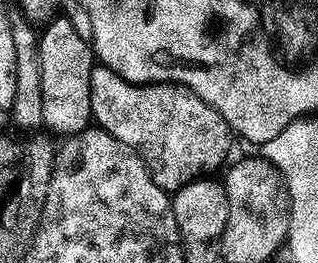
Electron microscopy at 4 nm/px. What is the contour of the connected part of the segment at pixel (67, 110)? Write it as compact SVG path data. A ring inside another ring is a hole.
M55 17L41 28L38 37L40 101L43 102L42 127L55 136L79 135L91 126L90 78L96 66L87 36L76 33L68 17Z

